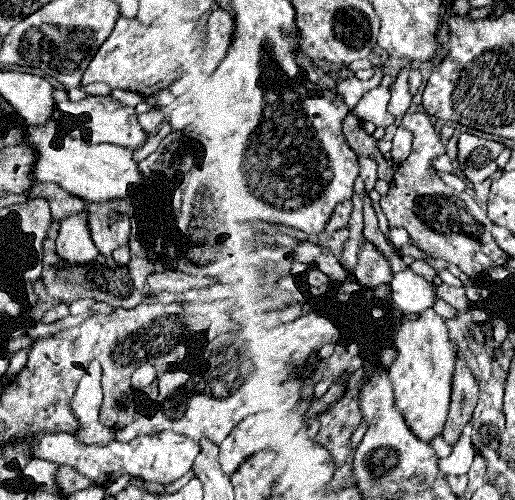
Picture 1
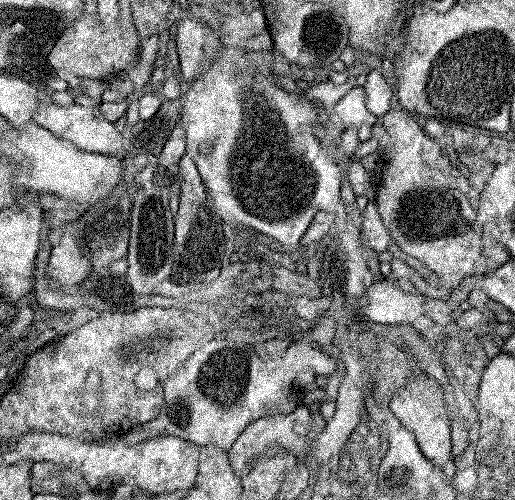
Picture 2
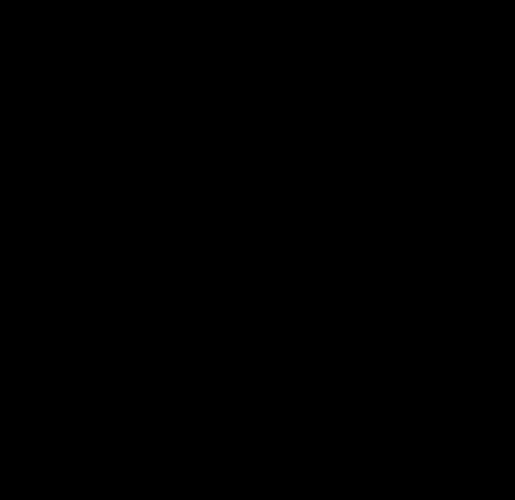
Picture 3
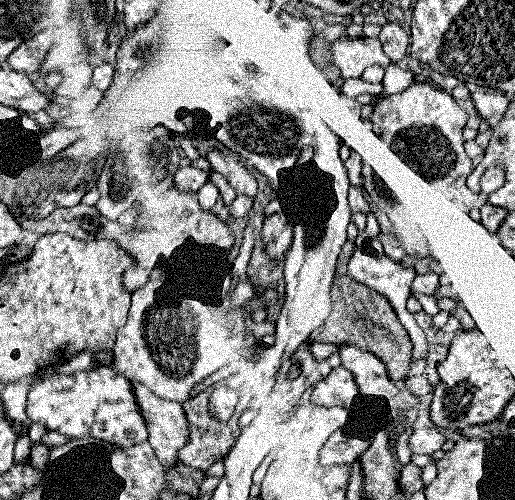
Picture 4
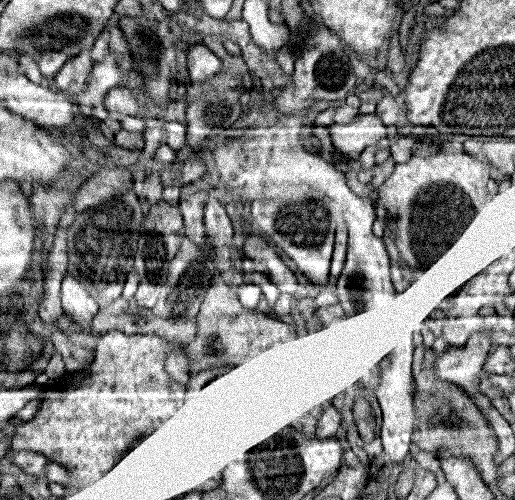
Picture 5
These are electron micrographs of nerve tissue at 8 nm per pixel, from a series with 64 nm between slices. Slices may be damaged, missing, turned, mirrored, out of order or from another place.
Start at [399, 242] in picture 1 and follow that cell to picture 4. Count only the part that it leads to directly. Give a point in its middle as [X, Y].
[354, 166]

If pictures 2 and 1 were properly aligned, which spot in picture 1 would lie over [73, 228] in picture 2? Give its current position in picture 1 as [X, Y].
[77, 217]

